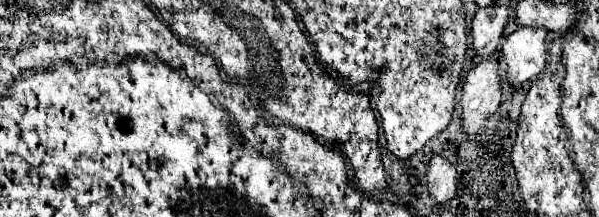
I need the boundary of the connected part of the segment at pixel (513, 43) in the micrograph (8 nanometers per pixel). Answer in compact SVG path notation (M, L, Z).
M519 27L501 47L501 61L507 65L507 79L513 87L535 79L545 67L545 37L543 27Z

